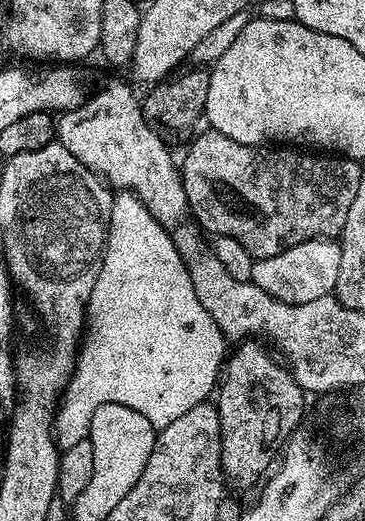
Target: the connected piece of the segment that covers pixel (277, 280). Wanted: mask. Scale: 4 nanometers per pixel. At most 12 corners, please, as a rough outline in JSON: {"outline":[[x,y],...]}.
{"outline":[[313,238],[257,259],[250,281],[288,304],[334,294],[342,247]]}

